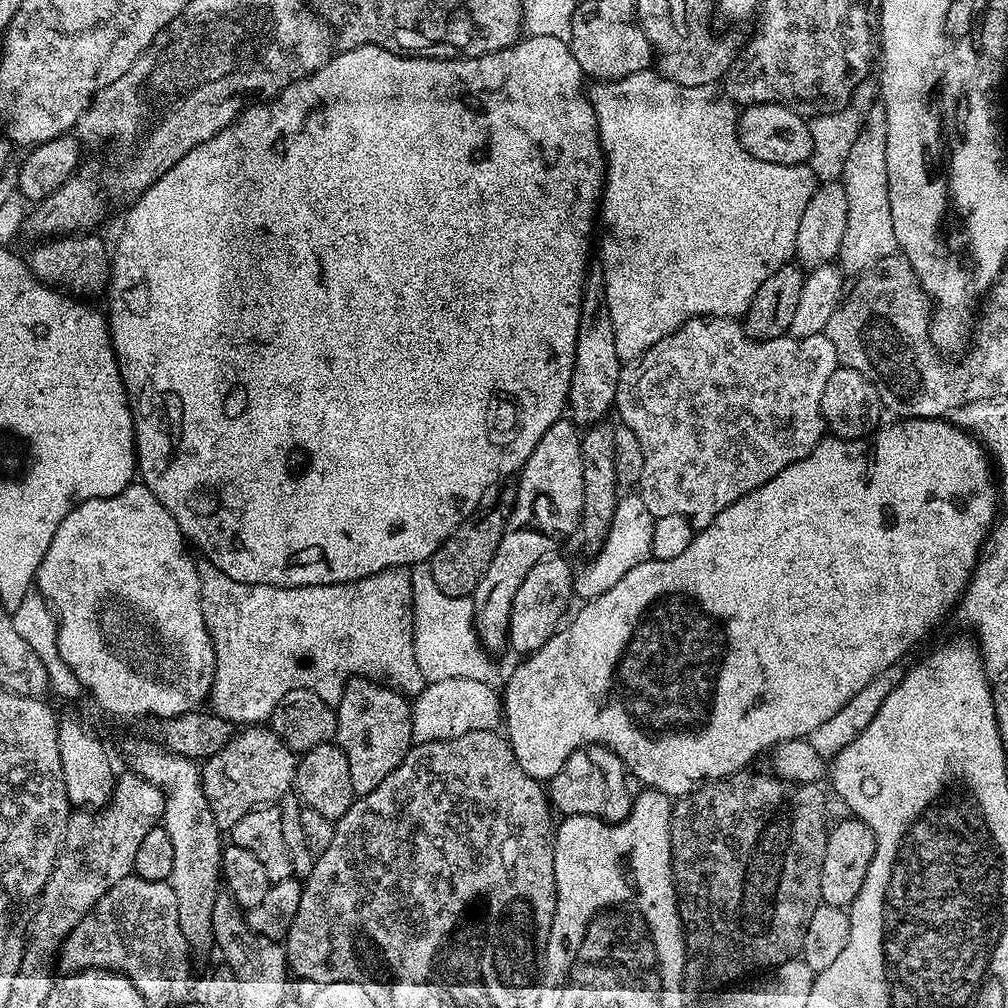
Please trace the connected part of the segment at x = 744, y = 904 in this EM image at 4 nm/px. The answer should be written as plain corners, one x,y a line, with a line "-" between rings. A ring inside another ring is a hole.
741,770
723,780
701,783
693,787
688,795
679,797
673,803
670,826
672,877
676,883
680,920
684,923
684,974
689,981
712,980
717,976
720,980
728,980
724,982
736,982
739,981
736,980
739,976
744,976
747,972
756,972
759,968
775,970
778,965
797,959
803,953
806,926
810,926
810,917
814,915
812,908
818,910
821,902
816,899
816,876
808,876
808,900
788,900
788,892
784,892
784,888
796,888
796,884
788,884
788,876
780,876
780,872
776,872
776,868
780,868
780,864
776,864
776,860
780,860
780,836
784,836
784,832
780,832
780,828
784,828
784,820
780,820
780,816
784,816
784,812
780,812
780,796
784,796
784,788
780,788
780,784
772,784
767,774
755,776
752,770

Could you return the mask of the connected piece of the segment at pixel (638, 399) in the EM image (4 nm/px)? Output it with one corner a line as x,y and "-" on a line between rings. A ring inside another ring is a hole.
695,316
694,319
687,320
681,328
674,330
674,334
650,346
646,354
642,354
637,360
625,363
621,367
618,378
614,408
617,413
620,411
619,423
634,430
638,442
642,442
645,465
642,469
638,492
640,492
641,502
644,503
643,511
656,517
678,514
688,517
693,525
703,526
718,514
722,514
722,510
726,510
730,502
738,502
738,498
750,494
750,490
758,490
758,486
770,482
770,478
774,478
778,470
786,470
786,466
806,458
814,450
814,446
818,446
821,440
825,439
822,390
826,390
826,382
830,382
830,374
834,374
837,366
834,342
830,342
827,334
806,338
785,334
773,340
752,340
745,334
743,323
731,316

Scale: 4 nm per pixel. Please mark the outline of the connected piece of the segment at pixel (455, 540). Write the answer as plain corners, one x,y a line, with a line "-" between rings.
512,478
494,482
491,491
496,495
496,500
489,499
483,506
474,509
472,514
456,527
454,534
450,534
450,538
446,538
443,546
432,555
430,565
434,582
444,594
471,597
498,550
498,542
502,542
502,534
516,504
516,485
517,481

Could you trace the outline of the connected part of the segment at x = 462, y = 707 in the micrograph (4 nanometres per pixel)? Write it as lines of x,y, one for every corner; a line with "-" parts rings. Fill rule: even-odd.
449,678
427,683
425,689
415,693
411,701
413,734
416,744
458,738
478,730
495,732
502,724
502,696
489,685
489,681
471,678

